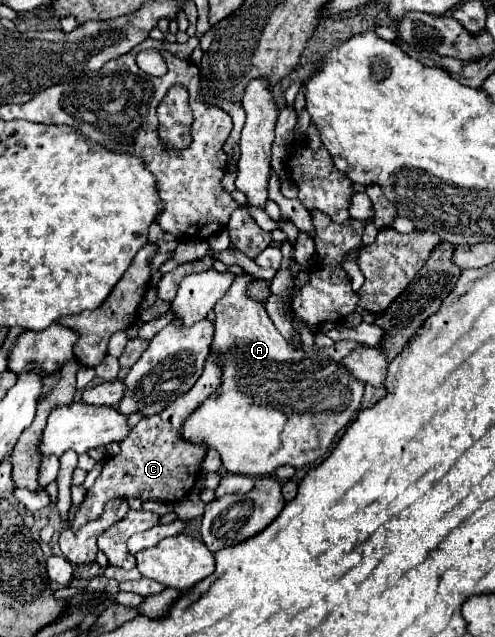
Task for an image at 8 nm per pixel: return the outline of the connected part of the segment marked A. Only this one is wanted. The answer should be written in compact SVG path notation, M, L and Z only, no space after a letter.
M248 274L236 276L232 288L214 306L216 334L212 350L218 350L222 354L224 384L216 392L216 402L206 400L184 422L182 432L184 438L196 444L216 448L222 456L224 468L230 474L266 476L286 464L294 468L306 468L322 458L338 432L354 418L354 414L358 414L364 394L364 382L354 378L342 362L336 362L324 354L320 356L316 352L292 348L268 318L266 308L260 308L256 300L248 300L248 296L244 296L244 284L248 284L248 280L254 278Z

